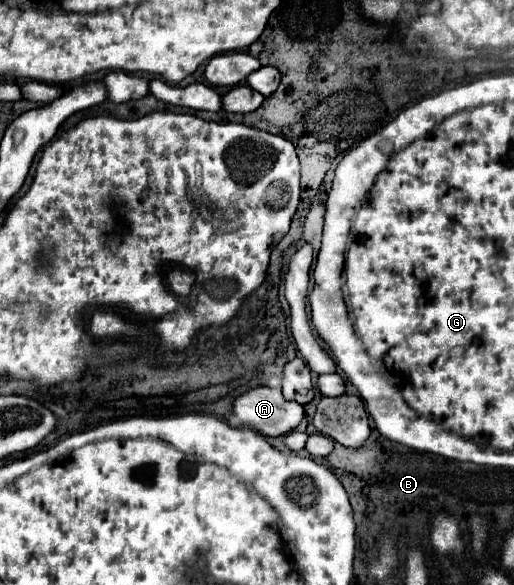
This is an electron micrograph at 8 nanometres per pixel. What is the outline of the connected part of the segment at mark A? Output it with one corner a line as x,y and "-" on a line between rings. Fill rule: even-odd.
258,386
234,400
232,412
238,422
264,436
284,436
304,418
304,408
282,396
280,388

